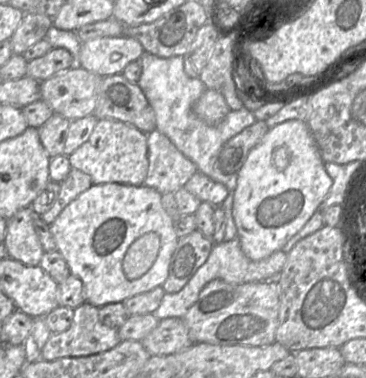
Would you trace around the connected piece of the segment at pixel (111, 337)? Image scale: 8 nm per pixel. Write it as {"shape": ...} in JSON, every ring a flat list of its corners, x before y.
{"shape":[[84,302,74,309,71,326,64,332,51,334,42,349,41,359,53,361,63,357,83,357,114,348,121,339,118,329,108,327,99,320,99,308]]}

